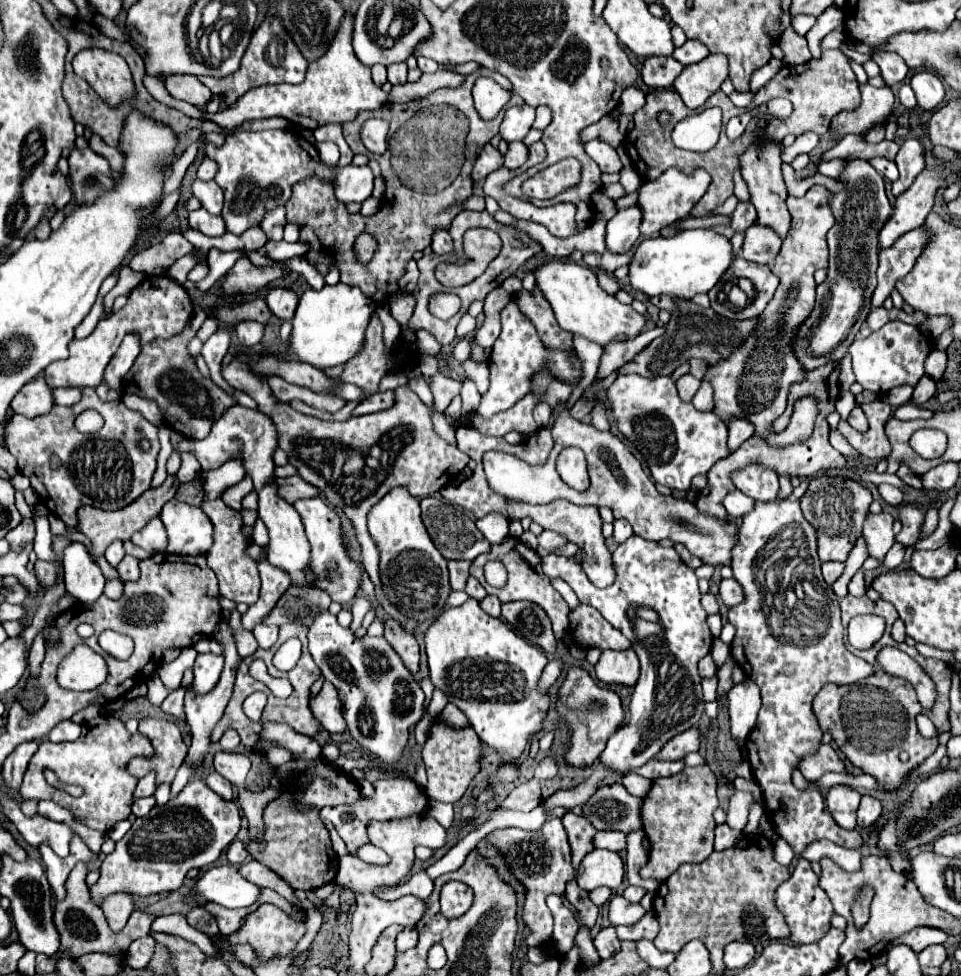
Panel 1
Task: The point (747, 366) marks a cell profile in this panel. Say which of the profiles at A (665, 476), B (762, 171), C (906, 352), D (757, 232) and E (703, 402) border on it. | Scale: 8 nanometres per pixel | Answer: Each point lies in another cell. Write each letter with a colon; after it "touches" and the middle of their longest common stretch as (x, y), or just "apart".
A: touches (719, 417)
B: touches (790, 216)
C: apart
D: touches (778, 252)
E: touches (713, 392)

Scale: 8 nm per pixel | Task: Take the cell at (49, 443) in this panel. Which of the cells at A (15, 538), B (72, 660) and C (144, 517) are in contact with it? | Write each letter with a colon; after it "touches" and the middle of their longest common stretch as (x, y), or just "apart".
A: apart
B: apart
C: touches (106, 509)

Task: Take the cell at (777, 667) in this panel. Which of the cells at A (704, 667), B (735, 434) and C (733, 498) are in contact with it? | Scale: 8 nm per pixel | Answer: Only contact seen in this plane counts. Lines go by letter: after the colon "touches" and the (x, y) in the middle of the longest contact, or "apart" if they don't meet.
A: apart
B: apart
C: touches (748, 511)

